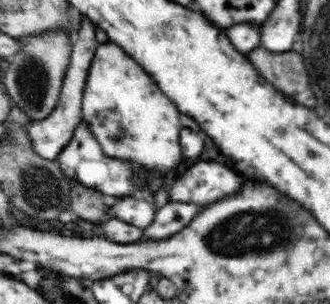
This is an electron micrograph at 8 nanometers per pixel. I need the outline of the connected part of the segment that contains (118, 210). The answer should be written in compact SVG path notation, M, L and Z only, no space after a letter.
M129 196L118 198L109 207L108 218L117 218L130 223L134 227L145 230L155 219L156 207L147 196Z

